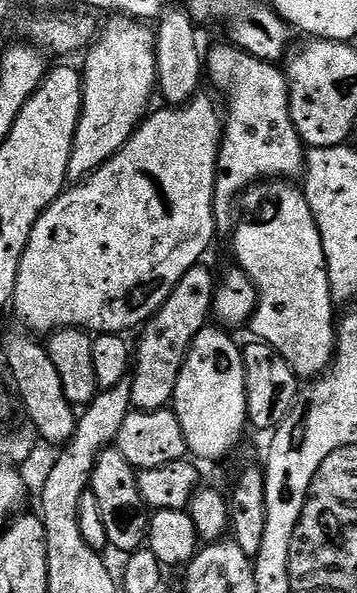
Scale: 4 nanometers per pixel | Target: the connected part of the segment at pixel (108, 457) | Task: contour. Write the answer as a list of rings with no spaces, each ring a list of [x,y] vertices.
[[[111,446],[96,459],[89,482],[90,493],[95,496],[102,514],[108,545],[113,551],[116,549],[122,554],[135,553],[147,541],[150,512],[141,498],[136,475],[135,467],[122,456],[120,450]]]

